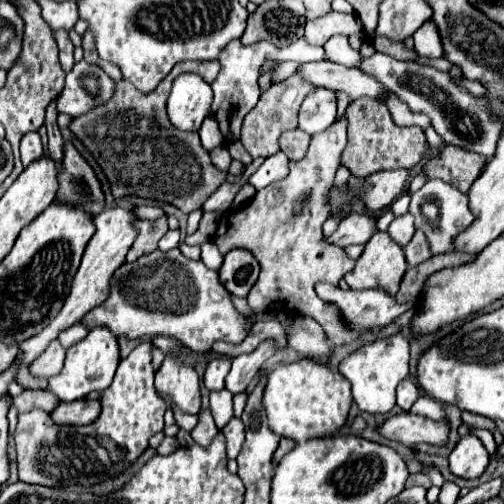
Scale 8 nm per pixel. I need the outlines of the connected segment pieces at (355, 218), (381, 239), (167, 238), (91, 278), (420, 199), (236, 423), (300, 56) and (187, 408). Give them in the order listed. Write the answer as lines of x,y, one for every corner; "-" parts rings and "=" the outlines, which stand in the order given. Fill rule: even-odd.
352,211
348,217
344,217
338,223
338,229
330,237
324,237
324,239
326,243
338,245
338,247
366,243
374,235
374,227
376,227
376,221
372,217
364,217
=
376,233
368,243
356,267
344,275
350,289
382,287
388,293
396,293
398,285
408,269
402,247
390,239
388,233
=
168,231
162,239
160,239
160,251
170,251
170,249
174,249
174,247
178,247
180,245
180,233
178,231
=
112,207
112,209
106,209
102,211
100,215
94,217
94,225
96,225
96,233
92,237
92,241
88,243
88,249
84,251
84,257
82,257
82,263
80,263
80,269
72,281
72,289
70,289
70,295
66,297
60,313
50,321
50,325
44,327
42,333
26,339
22,345
20,345
20,361
18,361
18,371
16,371
16,383
22,385
22,389
44,389
42,387
42,377
36,377
30,373
30,363
40,357
42,353
42,347
48,347
50,341
58,339
58,335
80,323
80,319
88,313
88,309
94,309
98,307
100,303
104,303
110,295
110,285
112,285
112,277
116,273
118,267
124,265
124,259
126,259
126,253
132,245
132,241
136,239
136,229
132,225
132,221
138,219
134,211
126,211
126,209
120,209
120,207
=
428,179
426,185
420,191
412,193
410,213
416,217
416,221
414,221
416,229
422,229
424,231
432,255
454,251
454,239
456,239
456,235
462,233
464,229
468,229
474,223
474,215
468,209
468,195
460,193
458,189
454,189
452,185
448,185
448,183
440,181
440,179
-
424,201
434,201
438,205
438,209
440,209
440,219
438,219
438,225
436,227
432,227
432,223
422,215
422,209
420,207
422,207
=
230,419
230,423
222,429
224,437
226,437
226,453
228,453
228,459
236,459
236,455
240,453
242,449
242,443
244,443
244,425
240,419
=
304,39
288,45
288,47
274,47
270,41
260,41
256,45
242,45
240,41
228,43
222,53
218,55
220,61
220,73
216,81
212,83
214,91
214,103
212,103
212,117
218,121
220,133
224,137
224,143
234,143
240,139
240,127
244,117
254,109
260,97
260,69
264,63
282,63
282,61
296,61
296,63
306,63
306,61
322,61
324,59
324,49
322,47
312,47
=
166,357
156,373
156,389
168,395
184,413
196,415
200,411
200,383
196,369
182,367
172,357

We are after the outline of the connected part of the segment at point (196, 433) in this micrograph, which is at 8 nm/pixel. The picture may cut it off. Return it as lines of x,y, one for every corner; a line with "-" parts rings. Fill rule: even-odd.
210,409
200,411
200,413
198,413
198,425
190,431
192,439
194,439
198,445
210,445
210,441
212,441
212,437
216,437
216,433
218,433
218,427
216,427
216,423
214,423
214,419
212,419

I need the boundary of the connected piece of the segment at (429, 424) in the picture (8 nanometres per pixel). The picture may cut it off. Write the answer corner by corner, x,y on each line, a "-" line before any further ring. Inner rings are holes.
400,413
396,417
390,417
378,431
386,439
404,443
408,447
418,445
418,443
442,447
448,443
450,425
444,421
432,421
432,419
422,417
422,415

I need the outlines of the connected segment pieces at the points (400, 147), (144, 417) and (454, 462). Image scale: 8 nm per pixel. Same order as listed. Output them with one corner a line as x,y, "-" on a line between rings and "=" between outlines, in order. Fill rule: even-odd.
360,97
348,105
346,117
348,117
348,143
342,151
340,165
344,165
352,175
366,177
384,169
412,169
422,161
426,151
424,131
420,127
398,127
392,121
386,105
=
144,339
118,367
112,385
102,395
100,417
86,427
60,427
42,409
18,415
14,431
18,479
46,487
90,487
130,467
148,447
148,439
164,429
166,403
156,395
152,341
=
468,433
466,437
462,437
458,441
458,445
454,447
454,451
448,457
450,463
450,473
462,479
476,479
484,473
486,465
488,465
488,451
484,449
482,441

